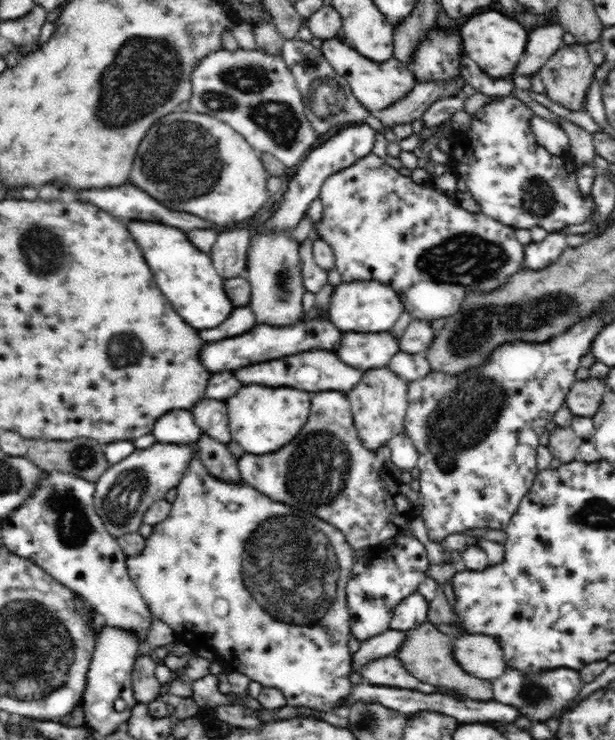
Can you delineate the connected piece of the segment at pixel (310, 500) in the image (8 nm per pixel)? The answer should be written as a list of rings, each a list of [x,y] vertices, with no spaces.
[[[328,389],[312,394],[312,410],[300,434],[282,452],[268,456],[244,453],[238,460],[241,480],[272,500],[288,502],[308,511],[344,533],[354,550],[370,549],[398,535],[410,535],[410,516],[387,517],[400,494],[399,481],[391,463],[379,460],[376,450],[366,448],[353,423],[347,393]]]

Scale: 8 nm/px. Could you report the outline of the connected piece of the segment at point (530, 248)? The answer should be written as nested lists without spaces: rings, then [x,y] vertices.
[[[548,234],[540,244],[528,244],[524,256],[525,269],[542,271],[558,261],[558,256],[568,248],[565,234]]]

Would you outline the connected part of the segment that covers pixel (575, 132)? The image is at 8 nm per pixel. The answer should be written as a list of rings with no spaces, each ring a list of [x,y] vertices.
[[[557,115],[553,117],[554,122],[569,136],[571,146],[569,152],[576,166],[579,168],[586,162],[592,162],[595,153],[593,133],[564,117]]]

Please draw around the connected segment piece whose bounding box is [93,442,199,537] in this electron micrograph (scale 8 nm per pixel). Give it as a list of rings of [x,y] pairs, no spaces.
[[[197,442],[190,444],[156,443],[144,449],[136,449],[119,464],[110,466],[95,484],[93,503],[105,528],[112,536],[136,532],[143,522],[144,513],[157,500],[164,499],[168,490],[177,488],[184,474],[190,472],[193,458],[199,456]]]

